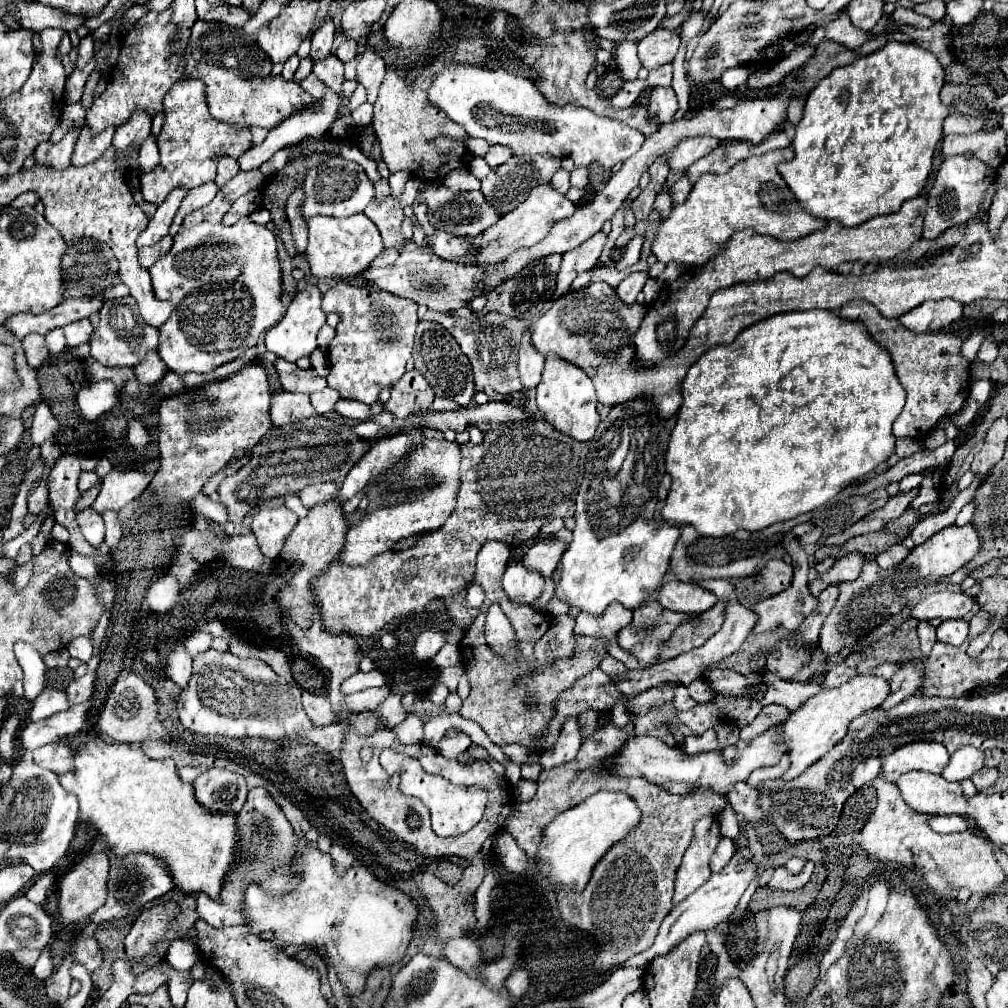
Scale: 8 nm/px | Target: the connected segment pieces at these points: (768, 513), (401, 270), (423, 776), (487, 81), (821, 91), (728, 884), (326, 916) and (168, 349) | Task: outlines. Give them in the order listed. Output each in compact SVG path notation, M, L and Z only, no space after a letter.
M831 310L775 314L769 316L767 320L761 320L759 324L745 328L731 344L707 350L689 368L681 384L681 394L683 404L677 412L677 424L671 432L665 454L665 470L671 474L673 482L665 506L661 510L661 518L665 522L691 524L697 528L701 536L715 536L715 538L729 536L737 530L759 532L775 522L785 522L825 506L853 482L873 472L881 462L885 462L895 452L895 436L891 426L905 406L905 388L899 384L899 378L895 376L895 366L887 356L887 348L879 348L879 344L875 344L871 336L867 336L861 324L855 324L855 320L843 320L839 314Z
M407 240L403 248L385 248L383 256L379 256L379 260L375 260L375 264L371 264L367 272L363 272L363 278L395 296L425 304L429 310L451 312L463 308L471 300L471 288L483 278L483 268L439 260L439 256L435 256L429 246L423 248L417 246L413 240Z
M391 748L381 752L381 768L389 776L393 776L393 774L399 776L399 780L401 780L399 786L401 786L403 794L421 798L421 802L431 810L433 830L435 830L437 836L459 836L459 834L465 834L467 830L471 830L483 818L485 806L487 806L487 790L485 788L473 786L473 788L465 788L463 790L463 786L455 786L455 784L447 782L441 776L427 774L415 758L407 756L407 754L397 754Z
M443 62L427 94L429 102L443 110L453 122L461 124L469 136L485 138L489 144L509 146L517 156L547 152L557 158L571 156L575 164L581 166L597 162L605 170L611 170L617 162L625 162L633 156L643 144L639 142L639 132L623 122L597 116L587 108L571 104L559 108L545 100L533 80L503 68L471 68Z
M889 42L881 50L871 52L867 56L861 56L859 60L855 60L849 66L839 66L829 76L825 76L817 84L817 88L811 90L811 94L807 96L807 104L805 104L805 110L803 110L803 118L797 124L797 132L795 132L795 138L793 138L795 158L777 166L777 172L787 182L789 190L793 192L793 196L797 198L797 202L801 204L801 208L805 208L815 218L821 218L821 220L837 220L845 228L853 228L853 226L859 226L859 224L871 220L873 216L893 214L893 212L897 212L901 208L901 204L905 200L911 200L911 198L919 196L919 192L923 190L923 186L927 182L927 176L931 172L931 166L933 166L935 146L937 146L939 138L943 136L943 128L941 128L943 126L943 120L949 114L949 110L939 100L939 90L943 86L943 78L945 78L943 76L943 66L935 58L935 54L919 48L913 42Z
M735 854L735 856L731 858L731 862L729 862L721 872L713 874L699 890L695 890L691 896L687 896L683 902L679 902L679 904L663 918L661 928L659 928L657 938L655 938L655 942L651 944L651 948L647 948L643 954L639 952L639 954L631 956L629 960L625 960L625 962L621 964L621 968L627 966L627 968L641 968L641 970L645 970L647 964L649 964L655 956L667 954L671 948L675 948L677 944L681 944L681 942L683 942L685 938L689 938L691 934L695 934L695 932L711 932L711 930L715 930L721 922L727 922L729 916L733 914L739 898L743 896L743 892L747 890L749 882L753 880L755 872L757 872L757 866L755 866L751 860L745 860L745 858L741 858L739 854Z
M303 842L299 846L299 850L295 852L295 856L291 858L291 866L293 866L293 872L299 876L299 884L291 892L285 892L279 896L269 896L261 882L253 882L245 888L245 892L243 892L243 896L245 896L243 914L247 920L245 926L257 934L271 930L275 934L275 942L279 942L279 944L311 946L327 960L327 964L331 964L335 968L335 972L337 972L341 984L345 986L345 990L349 992L349 996L357 998L361 992L365 992L367 976L375 968L393 966L393 964L401 962L401 958L405 956L407 946L413 938L419 908L407 894L381 882L365 866L351 866L343 874L337 874L333 858L329 854L323 854L317 848L317 844Z
M249 216L239 218L231 226L203 221L191 228L181 228L169 254L161 256L149 268L149 274L157 298L171 300L175 308L169 320L159 328L157 352L167 368L177 374L211 372L213 368L235 360L249 346L255 346L257 338L285 314L281 304L281 266L275 236L265 226L255 224Z

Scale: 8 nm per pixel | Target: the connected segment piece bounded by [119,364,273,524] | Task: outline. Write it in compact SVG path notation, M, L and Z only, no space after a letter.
M247 364L231 378L165 396L159 406L161 466L151 482L151 490L119 510L119 522L127 524L133 512L145 504L169 504L175 510L179 504L191 502L211 474L239 452L249 452L273 428L269 406L271 390L261 364Z

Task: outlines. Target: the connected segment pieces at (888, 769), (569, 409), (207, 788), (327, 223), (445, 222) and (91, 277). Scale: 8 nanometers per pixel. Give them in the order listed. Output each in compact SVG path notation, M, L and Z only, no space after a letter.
M911 742L887 754L881 762L881 778L895 784L911 770L941 774L949 764L949 752L939 742Z
M547 356L543 378L537 386L537 406L543 412L543 418L553 424L553 428L559 428L559 432L579 442L593 440L599 426L599 414L595 410L597 396L591 378L581 368L575 368L557 356Z
M211 768L195 782L195 798L213 812L239 812L247 800L245 778L225 768Z
M355 214L349 218L313 216L311 220L307 220L307 228L309 228L309 244L305 250L305 258L309 262L311 274L317 278L329 276L345 278L361 274L383 252L383 240L379 236L379 230L365 214Z
M431 184L425 192L419 194L427 206L429 206L429 216L435 218L435 228L445 230L453 236L479 236L485 232L489 226L493 226L501 216L485 202L481 190L473 192L453 192L445 188L443 184Z
M77 240L75 244L67 246L67 252L61 258L63 268L63 296L67 298L83 298L83 296L97 296L113 284L113 278L119 274L119 260L107 244L99 244L95 240Z

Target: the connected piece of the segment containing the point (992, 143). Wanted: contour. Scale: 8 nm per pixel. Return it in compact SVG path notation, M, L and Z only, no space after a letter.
M997 126L993 130L979 130L973 134L951 134L943 138L943 156L955 154L973 154L993 170L997 170L1007 160L1005 128Z

